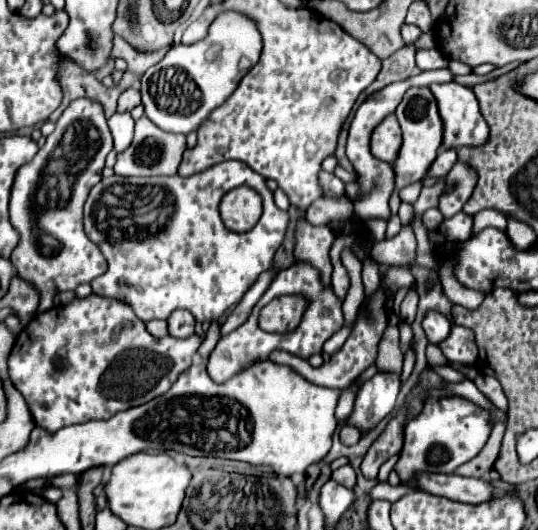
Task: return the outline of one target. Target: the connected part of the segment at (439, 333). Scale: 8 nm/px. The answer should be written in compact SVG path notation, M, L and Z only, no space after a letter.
M428 311L422 319L422 329L424 329L430 343L440 343L448 335L450 321L438 311Z

